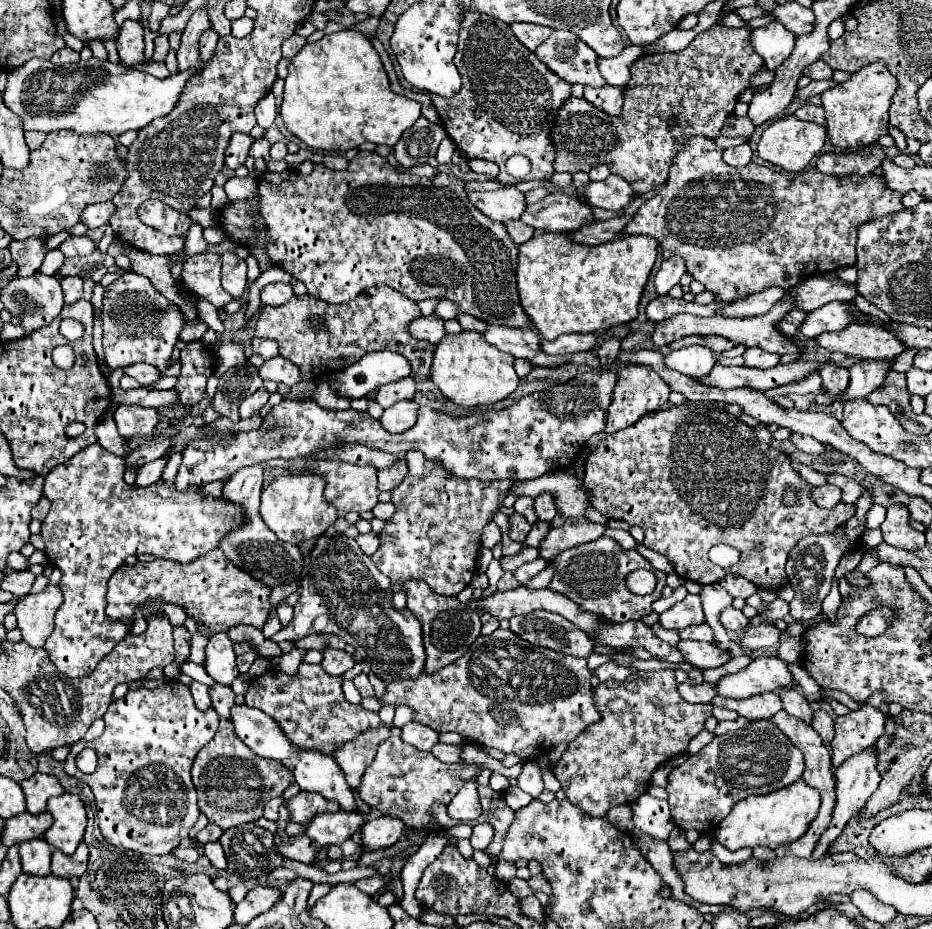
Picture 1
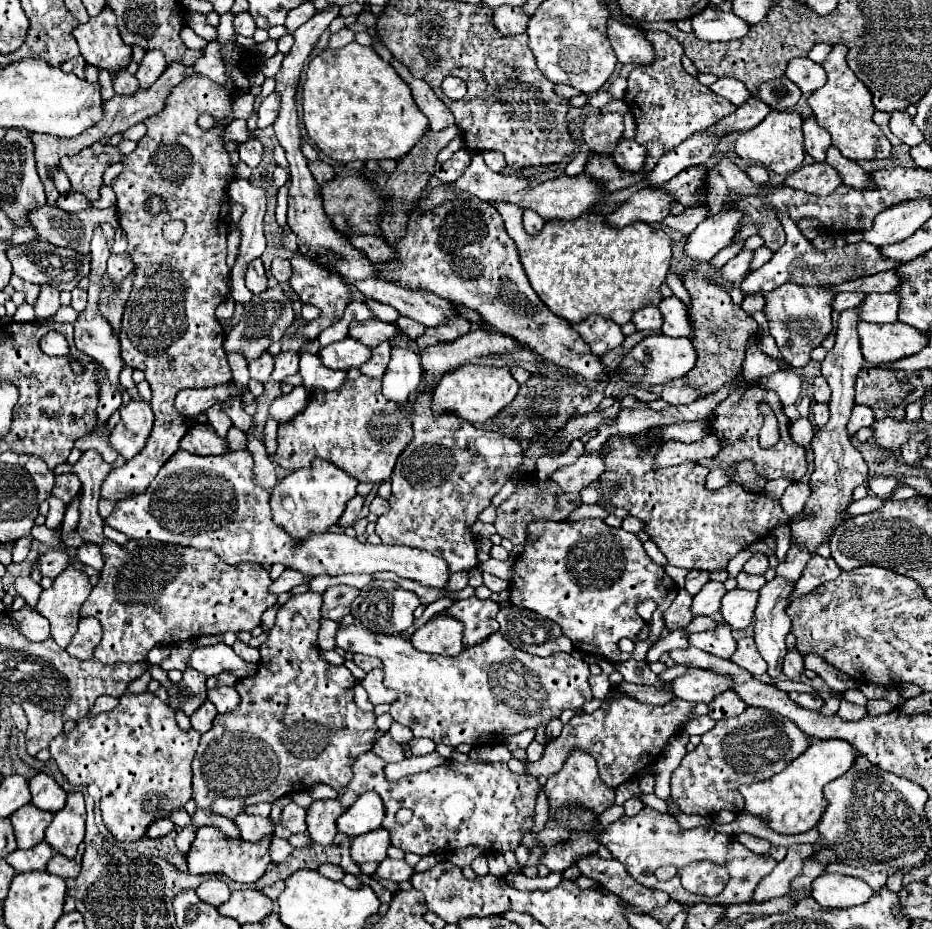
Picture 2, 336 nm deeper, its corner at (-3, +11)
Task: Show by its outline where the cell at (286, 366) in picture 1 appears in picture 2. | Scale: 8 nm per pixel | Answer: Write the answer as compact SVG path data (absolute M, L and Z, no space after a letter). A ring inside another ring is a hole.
M287 351L287 353L279 353L279 355L275 355L275 369L273 369L273 373L271 373L271 377L277 381L277 383L281 383L285 377L289 377L289 375L295 375L297 371L299 371L299 353L295 353L295 351Z

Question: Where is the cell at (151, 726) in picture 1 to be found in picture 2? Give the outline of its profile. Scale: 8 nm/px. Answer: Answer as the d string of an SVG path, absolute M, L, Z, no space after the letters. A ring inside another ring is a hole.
M147 691L141 695L125 693L113 711L99 713L93 719L89 715L79 719L73 731L59 733L51 741L49 751L71 785L93 783L101 789L101 813L105 827L115 835L115 839L129 843L141 839L151 821L169 817L171 809L181 809L191 799L191 761L199 739L201 733L197 731L181 731L175 723L175 715L167 709L167 703Z

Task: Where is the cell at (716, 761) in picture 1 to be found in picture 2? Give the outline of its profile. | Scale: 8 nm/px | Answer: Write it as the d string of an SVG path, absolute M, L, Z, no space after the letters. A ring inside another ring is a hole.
M747 707L741 715L717 721L717 725L709 733L701 735L701 743L697 745L697 749L687 753L681 765L671 775L671 799L675 805L679 805L683 813L715 815L721 809L741 813L745 803L743 797L739 795L739 785L769 779L771 775L783 771L787 763L797 759L801 753L805 753L807 747L809 747L809 737L797 725L791 725L791 721L783 721L783 717L775 717L775 713Z

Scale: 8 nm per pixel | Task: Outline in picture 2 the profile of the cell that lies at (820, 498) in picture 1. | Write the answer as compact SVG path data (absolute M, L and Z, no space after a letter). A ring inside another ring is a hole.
M793 483L791 487L785 489L783 497L779 499L781 509L783 509L789 517L801 513L801 511L803 511L803 505L805 505L805 501L807 501L807 493L811 493L811 491L807 489L807 483Z

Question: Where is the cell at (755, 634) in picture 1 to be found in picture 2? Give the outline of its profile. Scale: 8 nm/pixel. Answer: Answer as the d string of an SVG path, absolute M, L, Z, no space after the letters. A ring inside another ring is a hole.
M813 555L811 561L805 565L801 579L795 585L795 591L791 595L791 599L797 599L809 591L813 591L817 585L823 585L827 581L837 579L841 573L839 565L833 561L833 557L821 557L821 555Z

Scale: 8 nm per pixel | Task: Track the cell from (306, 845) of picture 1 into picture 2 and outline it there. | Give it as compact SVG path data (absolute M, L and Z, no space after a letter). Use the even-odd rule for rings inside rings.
M239 813L233 819L233 823L237 825L237 829L239 829L239 833L241 833L241 837L245 841L257 841L263 835L273 833L273 829L275 829L271 825L271 819L269 817L251 817L247 813Z

